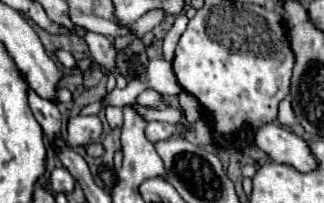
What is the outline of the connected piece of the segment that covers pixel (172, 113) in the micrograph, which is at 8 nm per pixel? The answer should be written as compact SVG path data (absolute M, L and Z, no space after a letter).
M138 106L138 112L148 120L160 120L160 122L170 122L176 124L182 120L182 110L180 108L166 108L166 110L150 110L150 108L142 108Z

